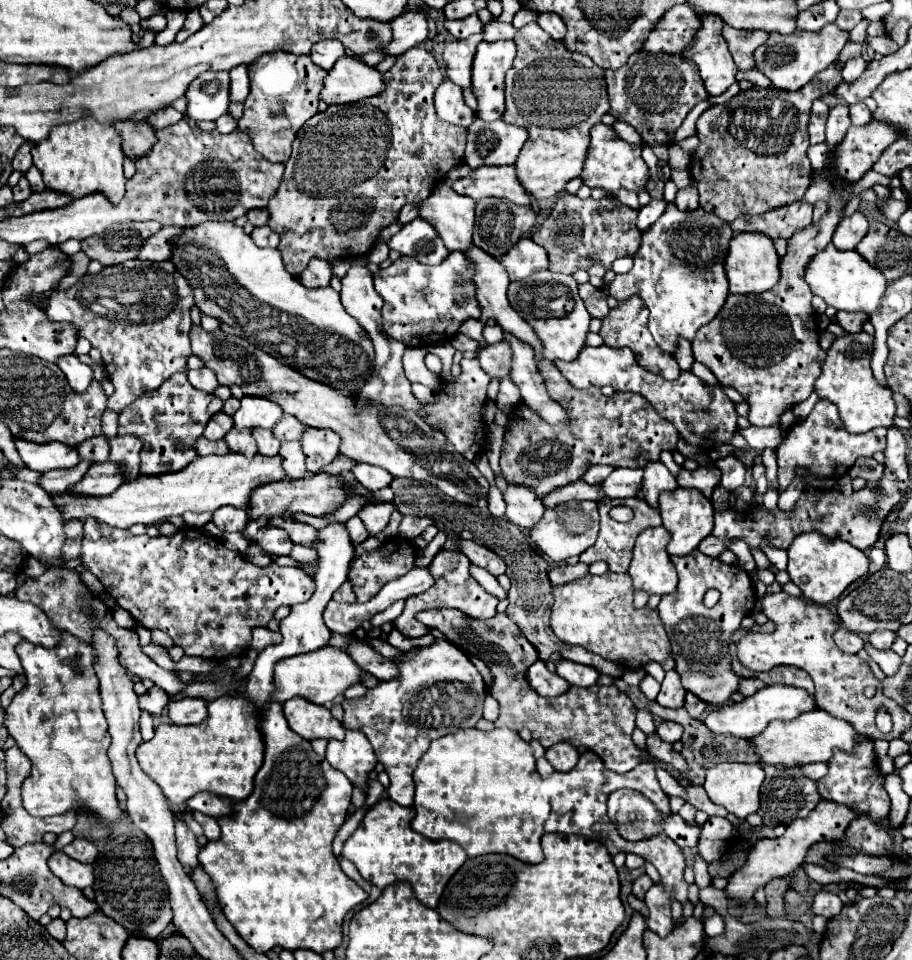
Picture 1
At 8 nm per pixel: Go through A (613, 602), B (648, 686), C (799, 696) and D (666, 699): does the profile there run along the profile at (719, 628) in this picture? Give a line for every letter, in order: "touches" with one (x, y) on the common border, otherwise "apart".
A: touches (667, 637)
B: apart
C: touches (719, 706)
D: touches (680, 680)

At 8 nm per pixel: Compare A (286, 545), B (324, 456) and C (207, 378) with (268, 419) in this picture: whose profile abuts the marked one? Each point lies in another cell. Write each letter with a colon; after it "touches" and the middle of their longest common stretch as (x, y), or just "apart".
A: apart
B: apart
C: apart

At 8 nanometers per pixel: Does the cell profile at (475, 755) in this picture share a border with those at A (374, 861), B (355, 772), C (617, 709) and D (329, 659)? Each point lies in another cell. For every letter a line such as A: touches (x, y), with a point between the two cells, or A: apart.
A: touches (432, 839)
B: apart
C: touches (508, 728)
D: apart

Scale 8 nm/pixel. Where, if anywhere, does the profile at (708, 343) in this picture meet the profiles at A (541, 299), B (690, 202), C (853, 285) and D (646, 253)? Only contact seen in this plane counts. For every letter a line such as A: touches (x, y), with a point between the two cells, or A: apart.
A: apart
B: apart
C: touches (807, 266)
D: touches (711, 320)

